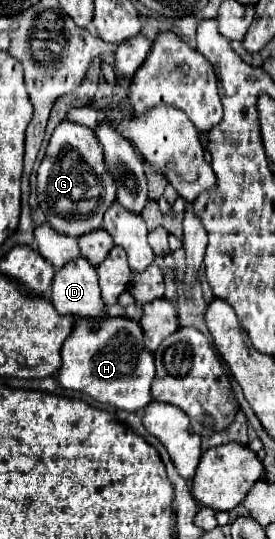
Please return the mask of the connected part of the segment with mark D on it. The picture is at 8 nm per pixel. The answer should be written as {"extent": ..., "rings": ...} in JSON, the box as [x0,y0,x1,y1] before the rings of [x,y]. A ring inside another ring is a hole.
{"extent":[51,257,105,319],"rings":[[[85,257],[67,261],[61,269],[57,269],[51,285],[51,301],[61,315],[91,319],[105,315],[95,267]]]}

